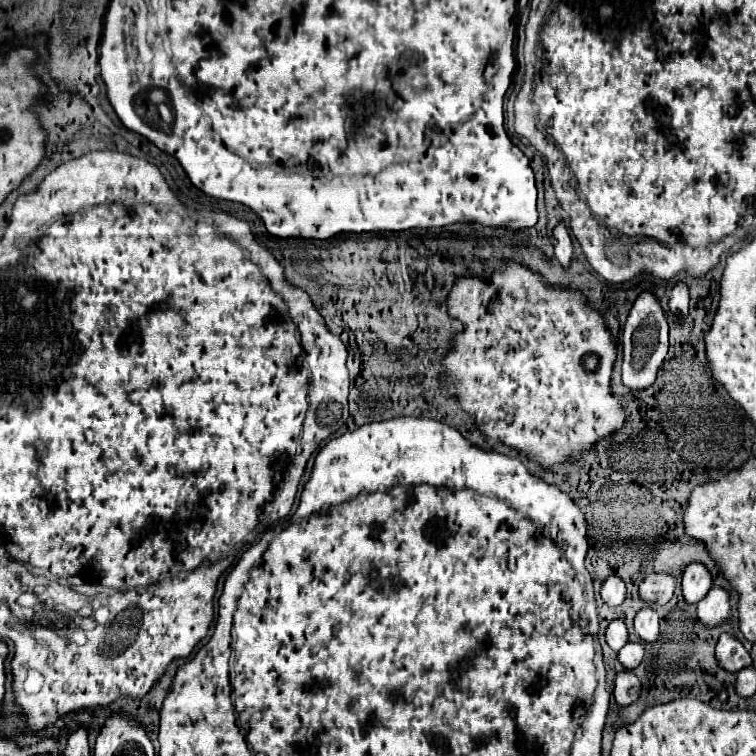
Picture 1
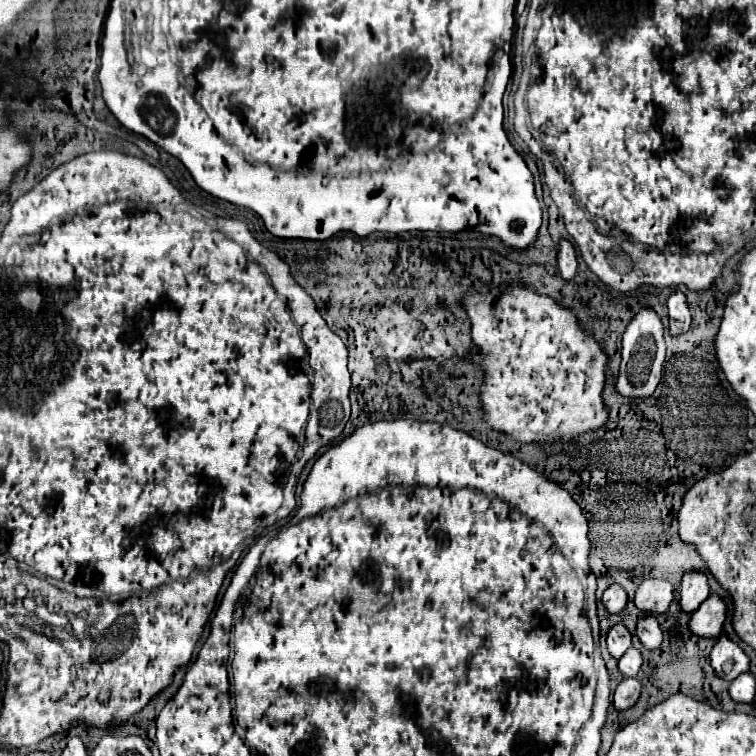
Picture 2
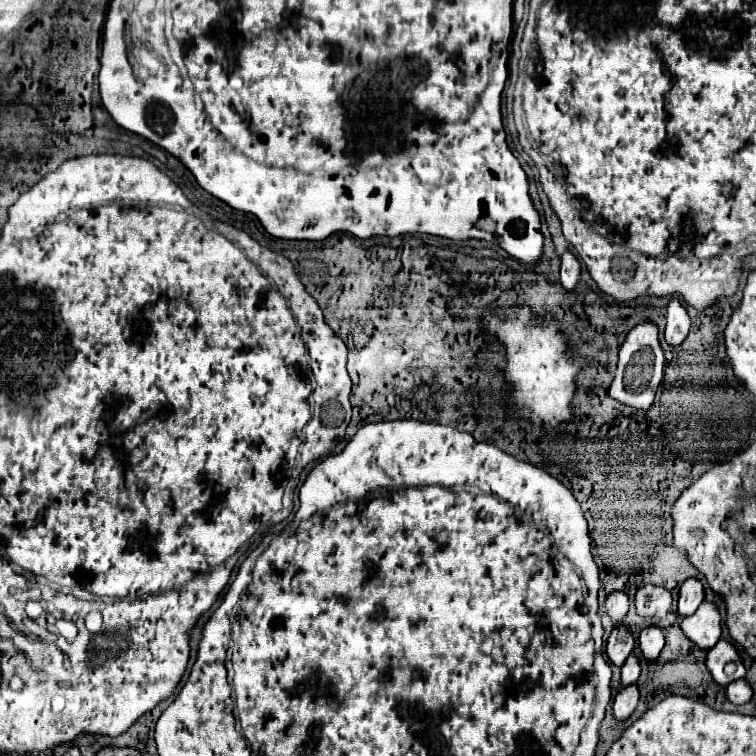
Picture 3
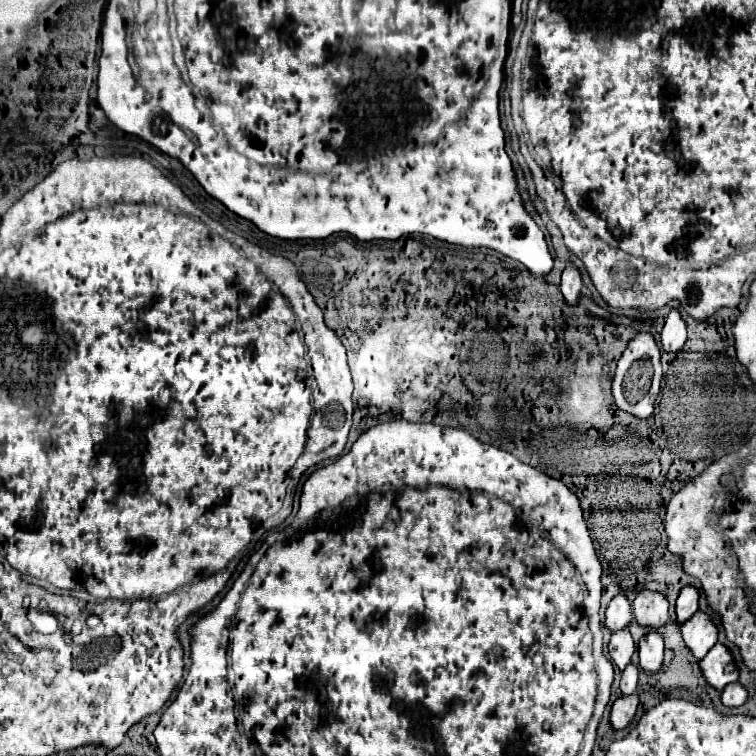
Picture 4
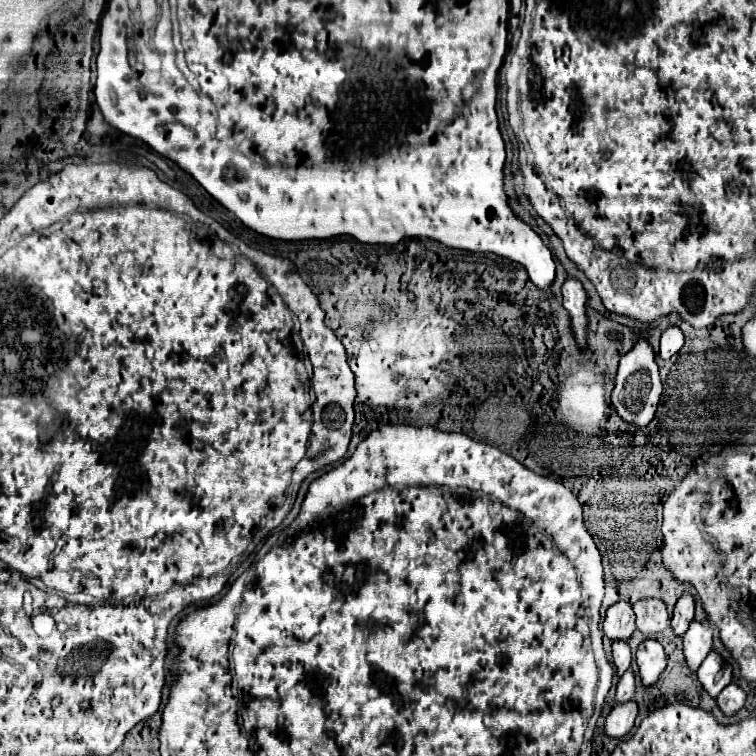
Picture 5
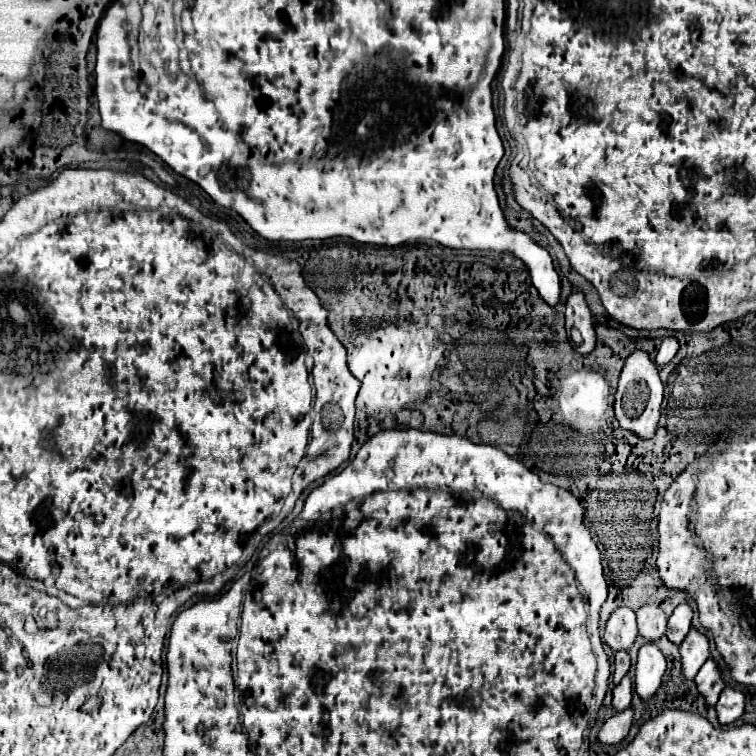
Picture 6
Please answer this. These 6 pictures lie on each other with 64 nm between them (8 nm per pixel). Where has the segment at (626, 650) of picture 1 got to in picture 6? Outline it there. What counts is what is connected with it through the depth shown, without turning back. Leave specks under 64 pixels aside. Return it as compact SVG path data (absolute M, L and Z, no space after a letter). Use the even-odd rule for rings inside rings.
M628 676L622 678L622 682L612 690L612 708L616 712L622 712L630 706L632 702L632 682Z

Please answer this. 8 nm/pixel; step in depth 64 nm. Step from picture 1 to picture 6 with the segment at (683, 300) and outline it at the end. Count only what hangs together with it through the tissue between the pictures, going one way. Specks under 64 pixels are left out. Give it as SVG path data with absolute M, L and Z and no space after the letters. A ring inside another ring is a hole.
M666 338L662 344L660 344L660 348L658 348L658 354L656 354L656 366L664 366L664 364L668 364L672 358L674 358L674 354L678 352L678 340L674 340L674 338Z

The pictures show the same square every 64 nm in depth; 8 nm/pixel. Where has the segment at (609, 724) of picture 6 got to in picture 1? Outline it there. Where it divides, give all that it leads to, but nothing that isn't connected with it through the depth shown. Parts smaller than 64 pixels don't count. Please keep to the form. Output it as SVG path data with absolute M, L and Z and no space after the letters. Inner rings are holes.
M618 672L614 680L614 700L618 706L630 706L640 696L640 680L634 672Z

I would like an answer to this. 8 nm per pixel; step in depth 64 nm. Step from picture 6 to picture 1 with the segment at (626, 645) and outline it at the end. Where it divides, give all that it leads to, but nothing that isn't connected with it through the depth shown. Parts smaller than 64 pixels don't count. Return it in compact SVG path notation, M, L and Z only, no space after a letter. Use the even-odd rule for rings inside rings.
M608 576L606 582L602 584L600 598L608 606L620 606L624 602L624 598L626 598L626 586L624 586L624 582L618 576Z

